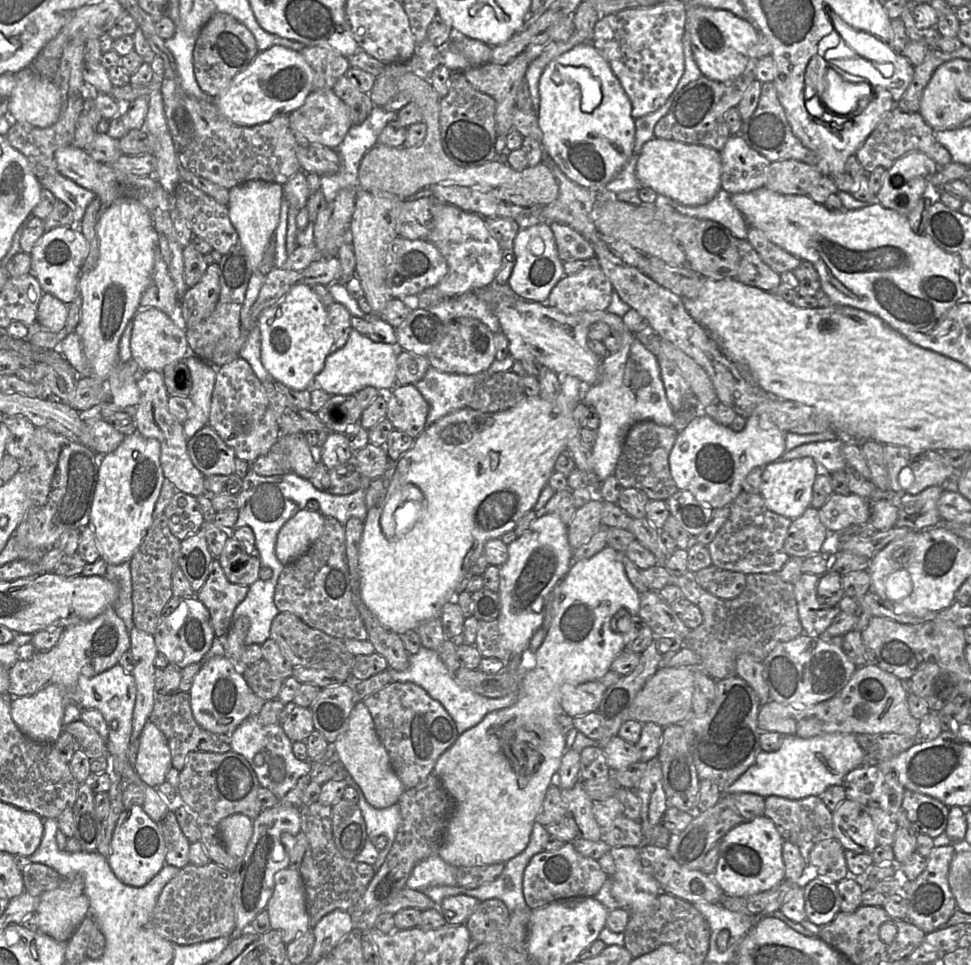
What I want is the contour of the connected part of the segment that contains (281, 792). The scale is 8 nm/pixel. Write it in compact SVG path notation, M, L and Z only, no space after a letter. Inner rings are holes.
M258 715L250 716L230 734L230 738L231 751L245 757L255 771L260 786L270 790L280 799L296 786L301 777L311 772L312 763L295 757L293 742L280 723L263 725Z

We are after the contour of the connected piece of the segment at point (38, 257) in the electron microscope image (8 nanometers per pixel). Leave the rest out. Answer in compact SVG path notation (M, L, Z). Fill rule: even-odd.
M80 224L60 226L45 231L39 242L33 247L31 271L39 281L44 293L49 293L65 304L73 303L82 265L89 254L87 240L80 231Z

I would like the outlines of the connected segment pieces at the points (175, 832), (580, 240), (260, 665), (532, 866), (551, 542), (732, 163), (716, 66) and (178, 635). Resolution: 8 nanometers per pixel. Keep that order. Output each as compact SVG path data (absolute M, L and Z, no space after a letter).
M169 810L158 824L165 840L166 864L179 869L183 868L190 863L189 850L191 843L183 834L173 810Z
M551 222L557 253L563 262L591 258L595 255L592 244L578 231L570 226Z
M265 659L247 665L243 676L252 691L264 701L276 699L284 681L272 671Z
M565 844L559 850L542 851L532 858L523 874L523 895L533 911L560 900L594 897L608 878L597 861L582 856L573 844Z
M555 513L533 520L528 530L507 548L508 559L500 567L497 621L503 647L515 657L529 648L532 637L541 628L549 595L573 563L573 551L568 541L568 528Z
M740 134L730 135L721 155L721 188L730 194L746 193L765 185L770 161L751 148Z
M688 7L685 31L690 34L694 59L703 76L728 82L752 67L753 47L759 31L750 20L744 20L726 10L705 7Z
M174 597L163 609L159 626L153 635L158 652L164 654L170 664L180 669L199 663L210 651L215 634L210 623L210 615L205 605L197 598Z

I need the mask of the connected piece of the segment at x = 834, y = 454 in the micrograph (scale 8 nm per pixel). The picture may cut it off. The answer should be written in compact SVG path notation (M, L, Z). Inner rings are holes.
M841 439L819 441L801 444L785 452L777 461L787 461L796 458L811 457L819 472L833 473L844 471L843 442Z

